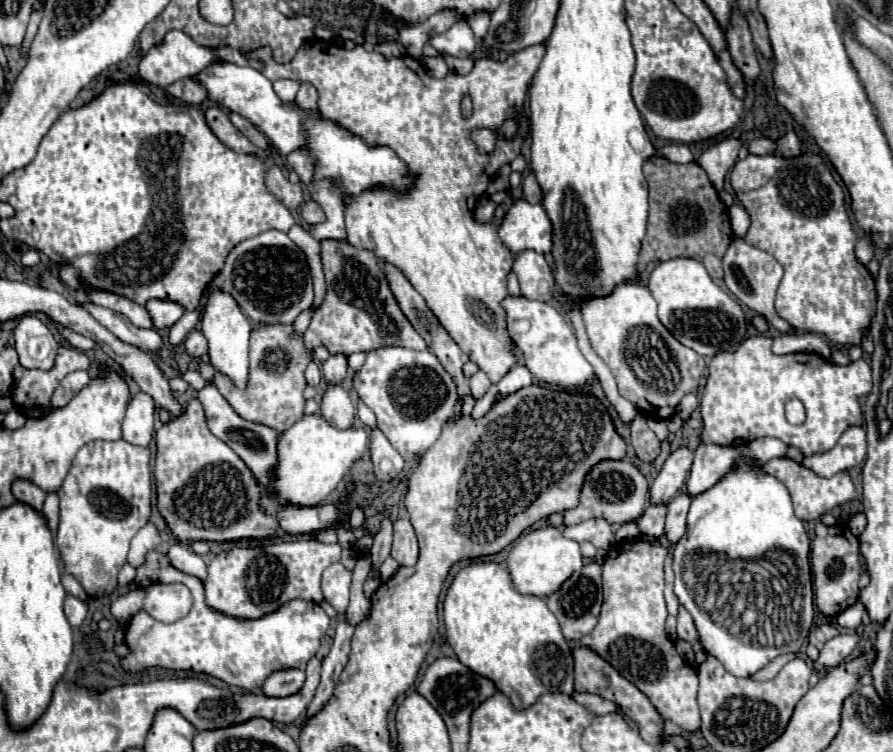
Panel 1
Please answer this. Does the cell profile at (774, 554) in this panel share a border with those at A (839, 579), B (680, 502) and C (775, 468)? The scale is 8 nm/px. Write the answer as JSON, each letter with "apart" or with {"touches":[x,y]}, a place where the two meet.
{"A":{"touches":[811,576]},"B":{"touches":[685,521]},"C":{"touches":[787,490]}}

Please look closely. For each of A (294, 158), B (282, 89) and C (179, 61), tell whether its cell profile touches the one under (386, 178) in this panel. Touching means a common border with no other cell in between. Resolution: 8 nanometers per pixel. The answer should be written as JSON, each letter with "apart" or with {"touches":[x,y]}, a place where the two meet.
{"A":{"touches":[311,161]},"B":{"touches":[278,96]},"C":{"touches":[205,68]}}

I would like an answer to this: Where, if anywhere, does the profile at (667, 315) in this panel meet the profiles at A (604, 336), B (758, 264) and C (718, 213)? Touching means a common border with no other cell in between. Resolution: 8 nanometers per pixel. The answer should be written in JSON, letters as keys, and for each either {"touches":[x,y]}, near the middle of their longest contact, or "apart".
{"A":{"touches":[667,328]},"B":{"touches":[733,295]},"C":{"touches":[695,260]}}

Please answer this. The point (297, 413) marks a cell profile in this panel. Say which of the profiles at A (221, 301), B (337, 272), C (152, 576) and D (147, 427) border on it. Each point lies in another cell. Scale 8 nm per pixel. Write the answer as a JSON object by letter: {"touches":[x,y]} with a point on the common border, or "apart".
{"A":{"touches":[248,367]},"B":{"touches":[305,346]},"C":"apart","D":"apart"}

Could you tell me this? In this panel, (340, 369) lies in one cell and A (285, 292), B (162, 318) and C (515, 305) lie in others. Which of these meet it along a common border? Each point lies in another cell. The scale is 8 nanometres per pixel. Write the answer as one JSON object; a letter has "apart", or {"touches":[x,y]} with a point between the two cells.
{"A":"apart","B":"apart","C":"apart"}

